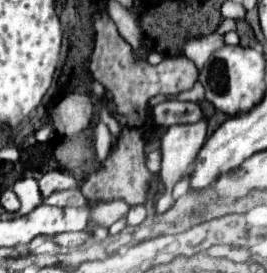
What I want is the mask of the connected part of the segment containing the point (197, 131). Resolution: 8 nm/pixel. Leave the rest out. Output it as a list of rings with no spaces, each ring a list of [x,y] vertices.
[[[199,121],[193,125],[173,125],[161,137],[161,181],[165,185],[163,195],[155,203],[155,213],[165,213],[173,207],[171,197],[173,185],[185,173],[185,169],[195,161],[201,145],[205,143],[207,123]]]

